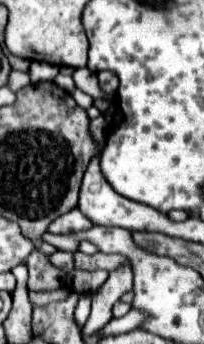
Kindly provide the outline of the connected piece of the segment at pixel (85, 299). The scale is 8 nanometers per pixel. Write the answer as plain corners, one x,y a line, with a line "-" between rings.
81,294
77,308
75,308
75,320
79,326
83,326
87,322
89,312
91,312
91,294

